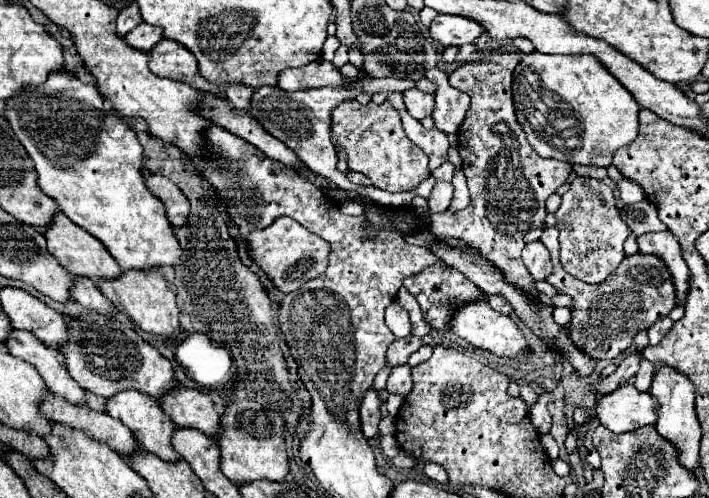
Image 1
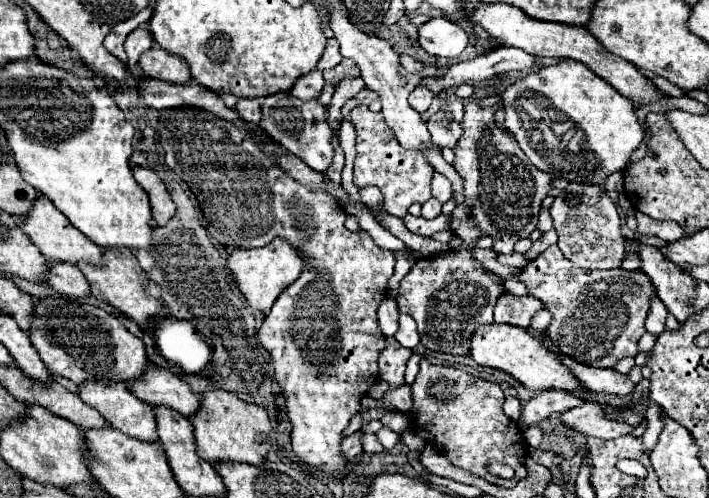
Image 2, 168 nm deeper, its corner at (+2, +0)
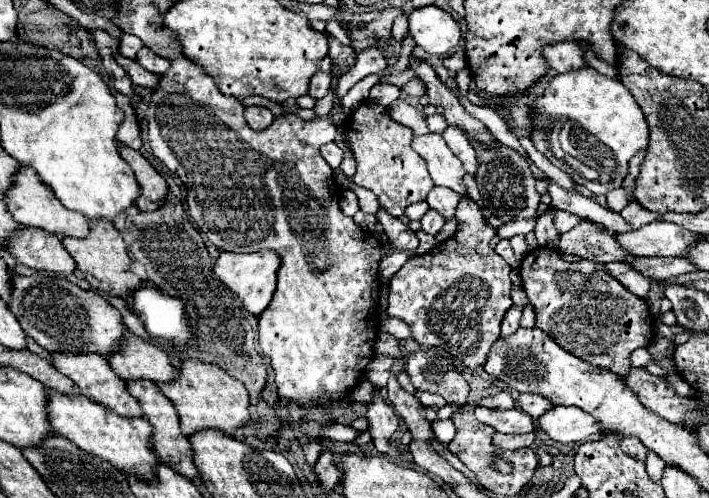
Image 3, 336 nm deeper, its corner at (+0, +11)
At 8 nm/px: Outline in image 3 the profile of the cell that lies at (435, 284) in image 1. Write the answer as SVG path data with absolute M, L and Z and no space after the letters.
M467 194L461 196L455 216L457 216L457 220L459 220L459 230L457 230L449 240L437 244L437 248L429 250L429 252L423 254L423 256L413 256L413 258L409 258L407 264L391 278L391 284L389 284L389 308L387 308L387 312L391 312L391 316L397 316L397 318L405 320L405 322L411 326L413 338L415 338L419 344L423 344L423 346L439 346L439 348L447 350L451 356L459 358L467 368L477 368L477 366L481 366L481 364L487 360L487 352L489 352L491 344L499 338L499 326L501 326L503 314L505 314L507 308L513 304L513 302L511 302L511 292L509 292L509 290L511 290L511 278L509 278L511 266L489 246L489 240L495 236L495 228L487 222L487 218L485 218L485 214L483 214L483 208L481 208L475 200L471 200Z

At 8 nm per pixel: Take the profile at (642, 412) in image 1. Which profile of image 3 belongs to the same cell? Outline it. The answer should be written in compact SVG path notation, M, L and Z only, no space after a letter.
M553 406L537 418L537 424L555 442L581 442L601 432L601 424L591 414L575 406Z

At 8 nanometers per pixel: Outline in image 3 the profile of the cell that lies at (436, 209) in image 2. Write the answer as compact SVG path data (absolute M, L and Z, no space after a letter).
M429 208L429 212L421 218L421 224L423 224L423 232L427 232L427 234L433 236L433 234L437 234L441 230L441 226L445 224L445 220L433 208Z

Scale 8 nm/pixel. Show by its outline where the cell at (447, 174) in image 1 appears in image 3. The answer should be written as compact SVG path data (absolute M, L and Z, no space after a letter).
M434 186L433 190L429 192L429 196L427 196L427 202L429 202L431 208L439 210L447 220L447 218L455 216L459 194L451 192L451 188L445 188L445 186Z

